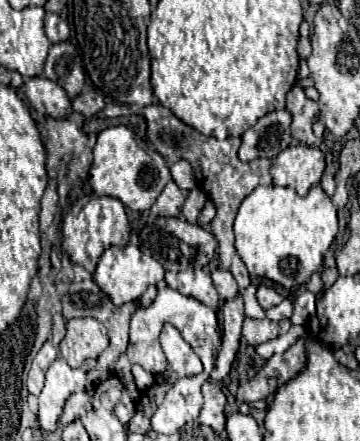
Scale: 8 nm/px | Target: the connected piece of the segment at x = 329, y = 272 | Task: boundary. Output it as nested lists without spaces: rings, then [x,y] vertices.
[[[336,267],[335,268],[326,268],[323,270],[323,272],[321,273],[323,287],[320,290],[320,292],[318,292],[316,294],[317,300],[321,297],[321,295],[325,291],[327,291],[331,287],[331,285],[336,281],[338,276],[339,276],[339,274],[338,274]]]

